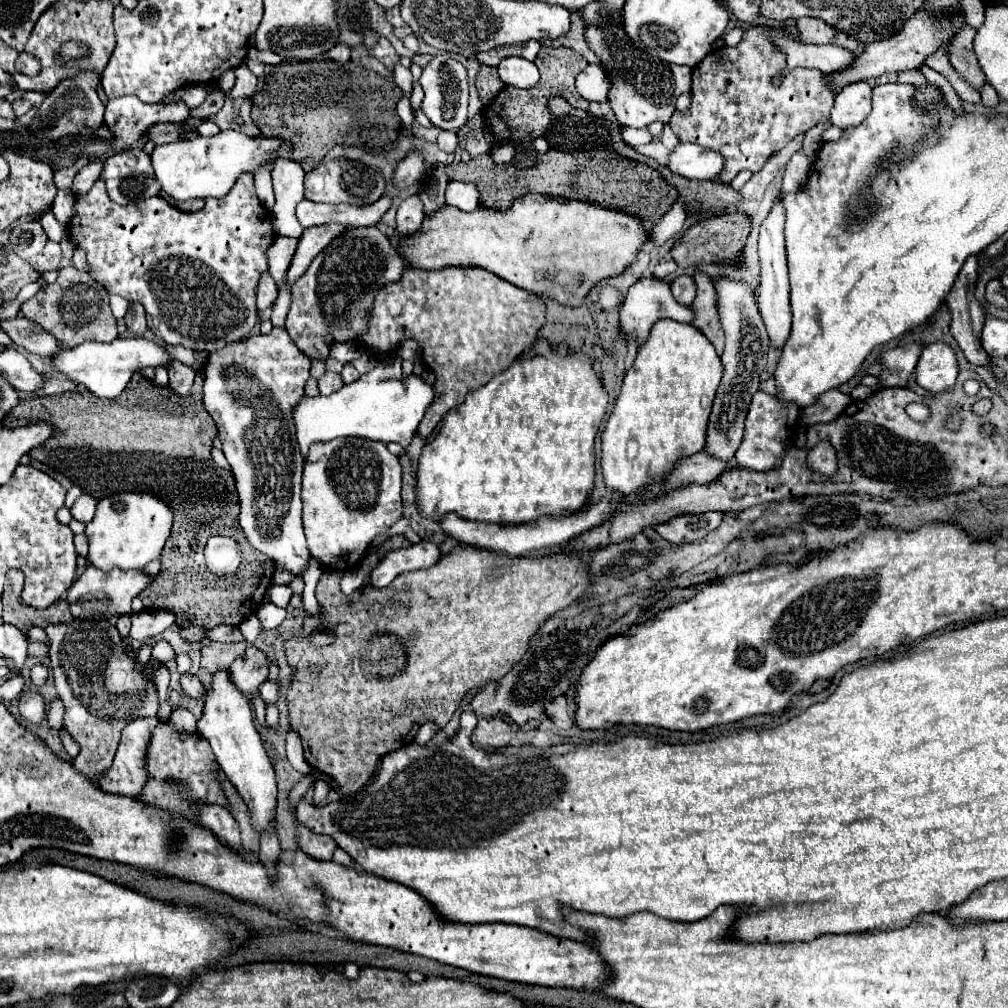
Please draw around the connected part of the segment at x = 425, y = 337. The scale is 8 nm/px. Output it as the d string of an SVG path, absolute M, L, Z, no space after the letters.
M447 267L439 271L419 271L407 269L397 283L389 283L379 291L375 303L371 307L369 319L369 333L361 335L359 341L369 349L371 355L377 353L393 353L403 339L415 339L421 345L425 363L435 373L435 389L437 399L427 409L421 425L419 435L429 437L441 417L449 411L459 407L465 401L465 395L481 385L485 385L495 373L505 371L521 353L523 349L531 347L535 341L537 331L545 323L545 303L541 297L523 291L501 277L483 271L483 269L457 269Z

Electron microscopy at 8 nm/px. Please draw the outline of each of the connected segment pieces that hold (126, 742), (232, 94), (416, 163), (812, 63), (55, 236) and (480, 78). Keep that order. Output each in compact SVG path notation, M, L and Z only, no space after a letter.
M139 717L127 723L121 733L121 743L113 767L99 779L99 787L107 793L137 797L147 781L145 753L151 731L157 727L157 717Z
M245 65L235 67L235 73L237 73L237 81L231 91L223 91L225 99L237 99L237 97L251 99L255 93L255 87L257 87L257 77Z
M413 151L413 153L409 153L409 155L397 165L393 183L395 183L399 189L407 189L407 187L413 185L423 173L425 173L425 167L423 167L423 153Z
M773 27L769 31L769 39L781 47L781 51L787 55L787 67L807 67L807 69L819 69L823 73L833 73L845 69L855 53L839 47L839 45L807 45L801 41L795 41L787 35L787 31Z
M49 211L49 213L43 215L43 217L39 217L39 223L43 225L43 229L45 229L45 233L47 233L47 237L49 237L51 241L61 243L61 241L67 237L67 227L61 225L61 223L53 217L53 211Z
M482 64L480 65L476 79L476 87L478 88L478 94L483 105L491 105L493 99L497 97L497 93L499 93L501 87L503 87L503 81L499 79L495 67Z

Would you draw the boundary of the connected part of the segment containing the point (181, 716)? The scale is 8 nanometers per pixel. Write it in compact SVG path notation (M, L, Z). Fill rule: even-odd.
M173 680L173 686L169 685L168 692L177 691L181 696L181 701L173 711L173 715L169 717L171 723L175 723L177 731L181 733L195 733L197 731L197 717L188 709L189 699L182 691L179 680Z

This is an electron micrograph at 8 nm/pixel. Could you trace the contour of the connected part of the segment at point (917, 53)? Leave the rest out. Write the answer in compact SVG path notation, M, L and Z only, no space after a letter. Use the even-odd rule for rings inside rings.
M961 5L955 11L943 11L943 13L937 13L933 9L919 9L903 25L901 31L897 31L889 39L867 43L863 47L863 51L859 53L859 59L855 59L853 67L847 67L847 71L841 71L839 75L825 75L825 81L833 91L839 91L845 85L855 83L855 81L865 81L871 77L881 77L881 75L889 75L889 73L907 71L907 69L917 69L919 65L923 65L923 61L929 55L933 55L943 43L947 43L951 39L951 35L955 35L959 31L959 27L963 27L963 23L965 23L965 11Z

